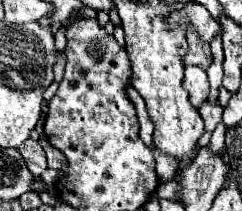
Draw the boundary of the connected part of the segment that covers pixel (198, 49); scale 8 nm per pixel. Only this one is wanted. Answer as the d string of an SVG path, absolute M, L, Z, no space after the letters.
M187 31L187 43L189 43L189 51L187 51L187 55L183 55L183 63L207 69L211 65L211 59L213 59L209 45L199 43L199 37L195 35L195 31Z

